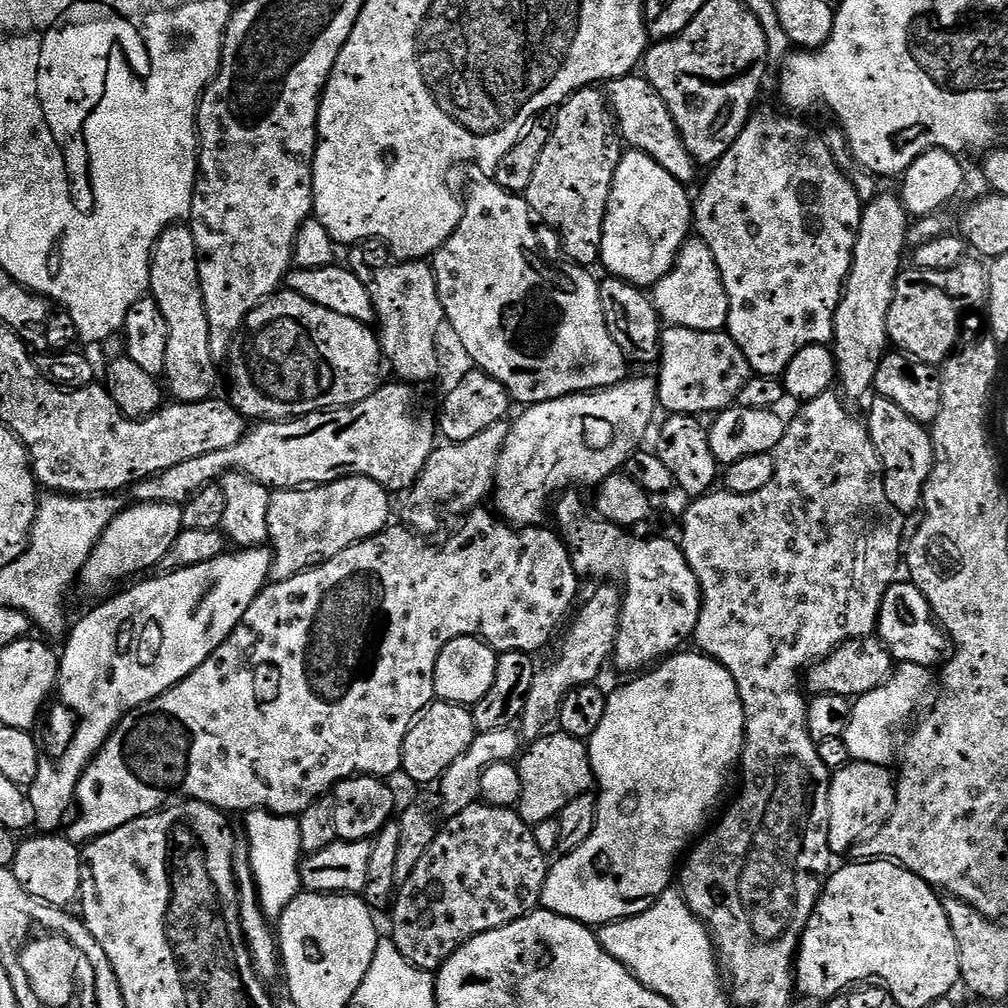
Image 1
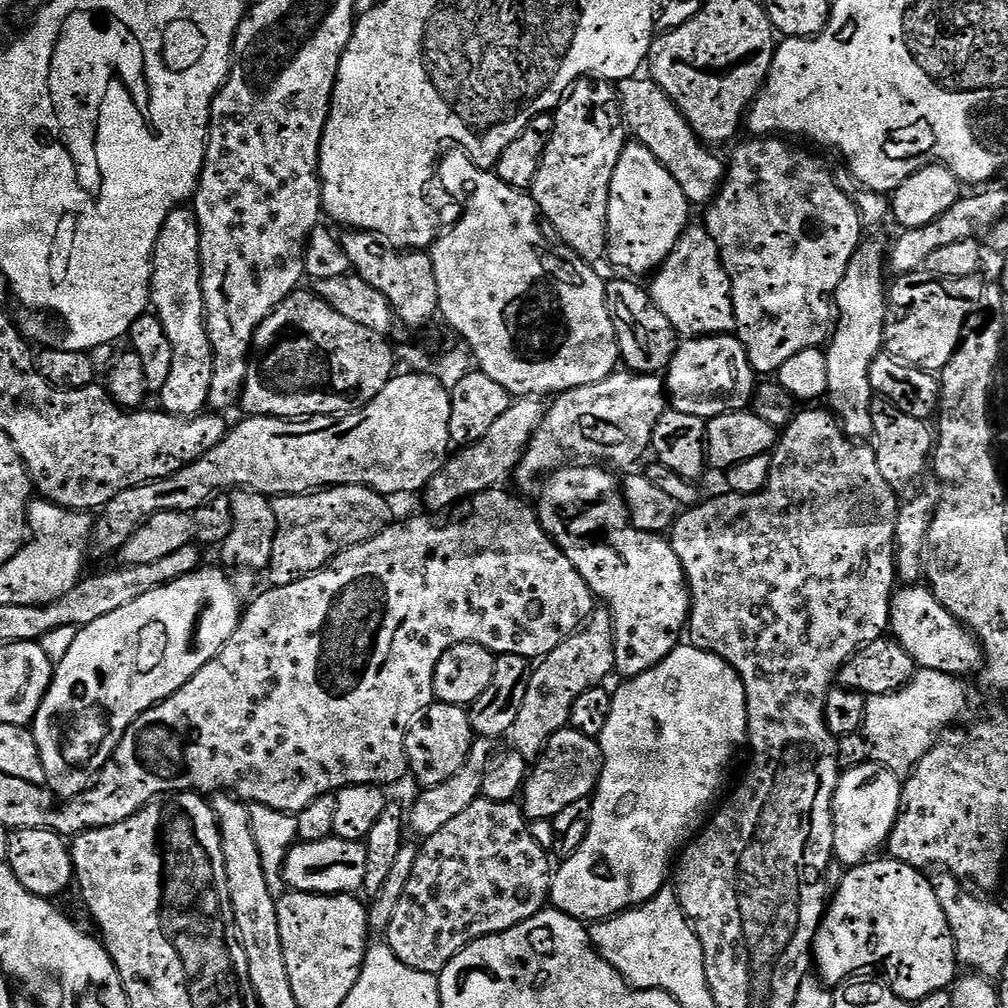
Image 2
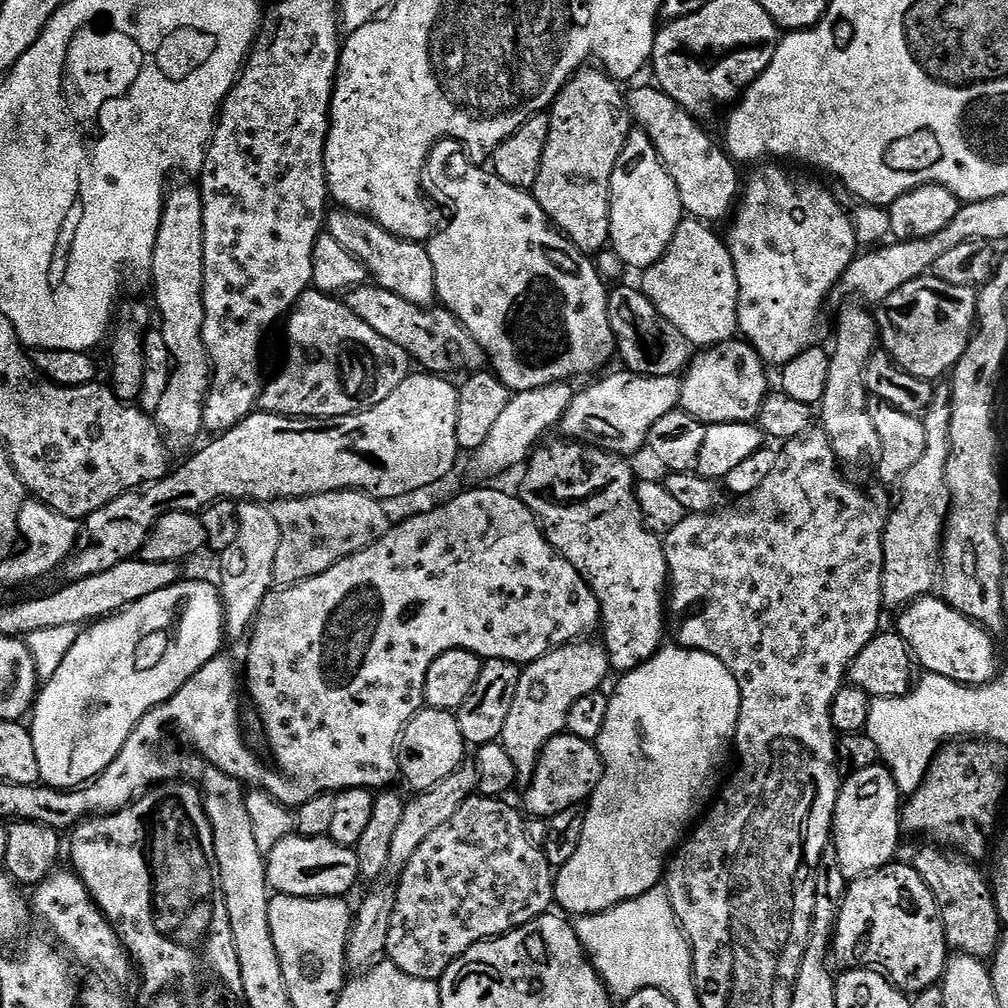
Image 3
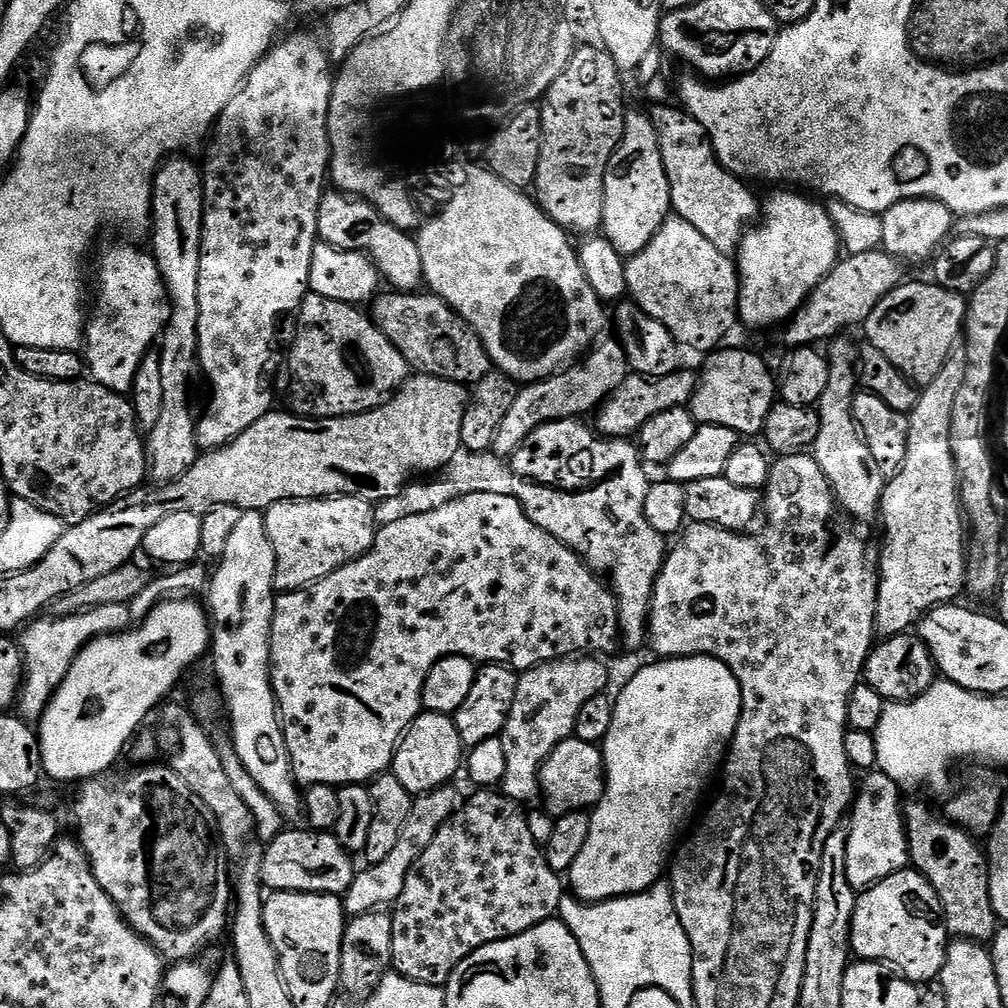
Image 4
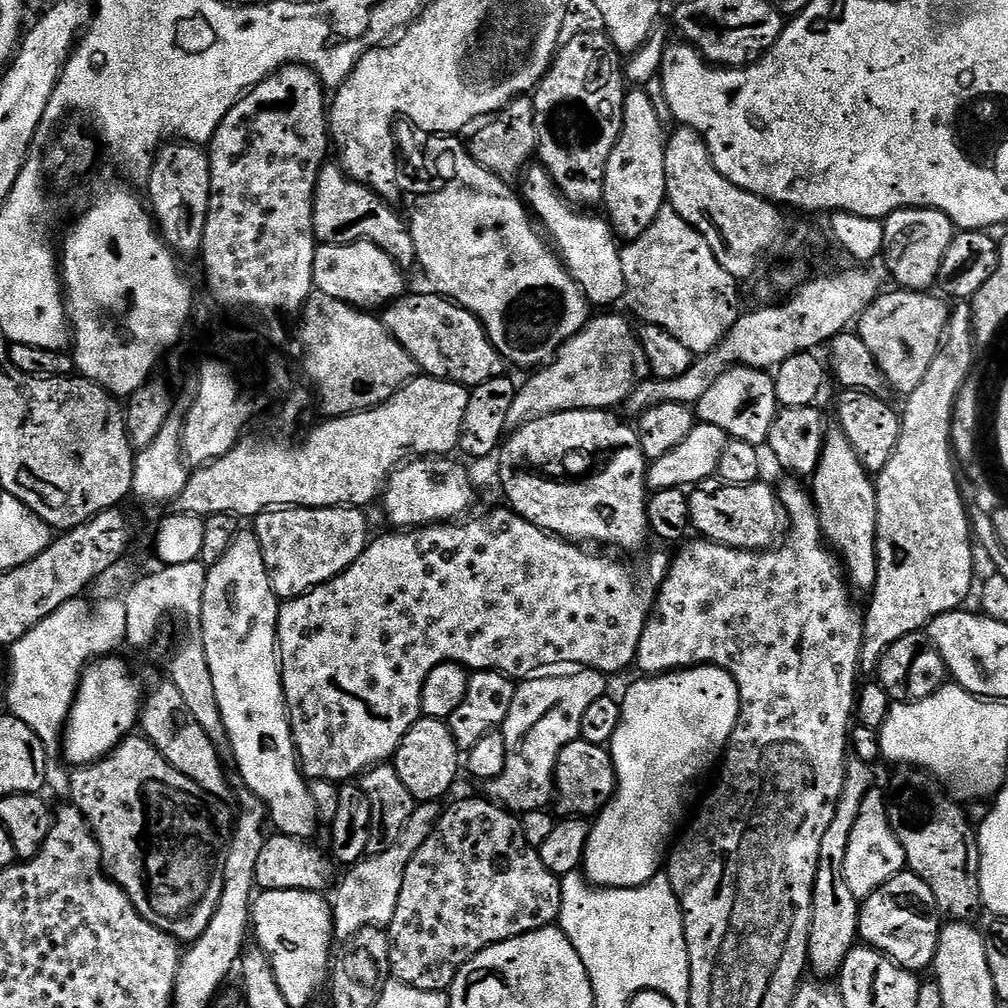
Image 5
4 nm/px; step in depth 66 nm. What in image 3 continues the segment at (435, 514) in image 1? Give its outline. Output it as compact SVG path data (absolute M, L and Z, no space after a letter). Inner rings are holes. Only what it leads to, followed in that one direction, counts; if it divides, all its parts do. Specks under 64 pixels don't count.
M561 382L515 393L504 413L498 417L498 423L490 429L490 434L486 434L486 442L475 449L477 470L496 476L499 472L510 471L511 468L519 469L529 459L533 449L543 441L540 439L547 434L548 428L555 429L559 425L572 401L572 386L571 383Z

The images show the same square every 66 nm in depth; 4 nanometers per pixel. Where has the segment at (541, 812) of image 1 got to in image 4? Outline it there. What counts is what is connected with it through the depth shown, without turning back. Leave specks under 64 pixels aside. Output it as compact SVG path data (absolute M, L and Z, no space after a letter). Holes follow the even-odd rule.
M578 739L563 740L550 753L540 771L540 790L543 807L549 816L565 816L568 812L591 810L602 798L606 783L604 754L597 745Z

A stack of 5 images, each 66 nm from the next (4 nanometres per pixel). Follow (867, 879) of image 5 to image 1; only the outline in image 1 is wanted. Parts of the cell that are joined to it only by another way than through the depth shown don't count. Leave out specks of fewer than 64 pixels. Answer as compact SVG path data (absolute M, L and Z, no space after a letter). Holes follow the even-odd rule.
M848 762L836 769L831 773L828 786L828 845L833 854L848 854L892 813L896 781L887 767L878 764Z

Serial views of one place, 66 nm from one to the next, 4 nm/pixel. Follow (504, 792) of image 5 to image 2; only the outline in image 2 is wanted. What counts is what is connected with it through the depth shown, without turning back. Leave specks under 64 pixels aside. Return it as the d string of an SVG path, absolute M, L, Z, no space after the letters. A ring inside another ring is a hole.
M593 607L584 627L566 637L549 656L543 657L531 669L526 699L518 709L518 718L514 718L510 733L511 747L525 758L539 756L548 739L568 727L570 706L574 706L574 701L586 694L586 690L601 687L604 679L613 675L615 667L612 616L607 607Z

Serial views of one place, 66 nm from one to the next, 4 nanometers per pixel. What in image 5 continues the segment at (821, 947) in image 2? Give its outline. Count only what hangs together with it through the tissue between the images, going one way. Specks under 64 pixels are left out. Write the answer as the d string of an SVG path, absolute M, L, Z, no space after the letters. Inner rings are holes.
M910 871L899 872L886 886L874 890L860 905L860 935L859 939L867 947L875 948L877 952L899 964L901 968L907 968L909 972L923 973L923 968L931 969L936 959L938 950L938 938L942 927L942 913L940 907L934 902L934 894L922 878L918 878Z

